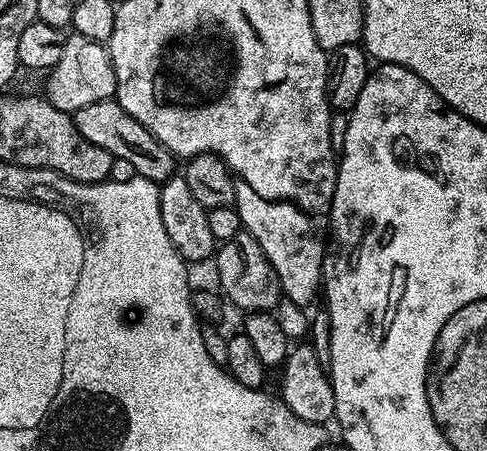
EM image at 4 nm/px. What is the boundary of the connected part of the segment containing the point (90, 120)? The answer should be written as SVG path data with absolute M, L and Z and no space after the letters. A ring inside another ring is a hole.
M113 98L86 105L79 111L73 112L73 116L76 129L80 129L80 137L88 137L92 145L100 145L100 149L108 149L108 153L116 158L129 160L141 178L151 179L161 185L175 174L176 156Z

